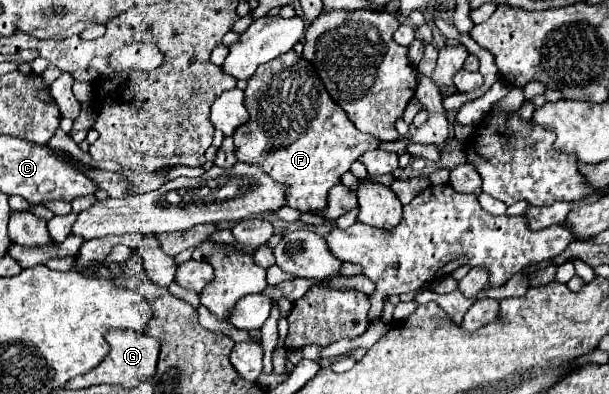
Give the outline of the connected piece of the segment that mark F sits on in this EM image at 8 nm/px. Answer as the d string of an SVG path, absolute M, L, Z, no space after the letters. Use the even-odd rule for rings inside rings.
M294 52L258 66L244 92L250 120L232 136L236 158L262 166L274 182L286 186L286 204L298 212L326 210L328 190L340 184L340 176L350 170L358 156L382 144L348 120L348 114L330 98L310 62Z

